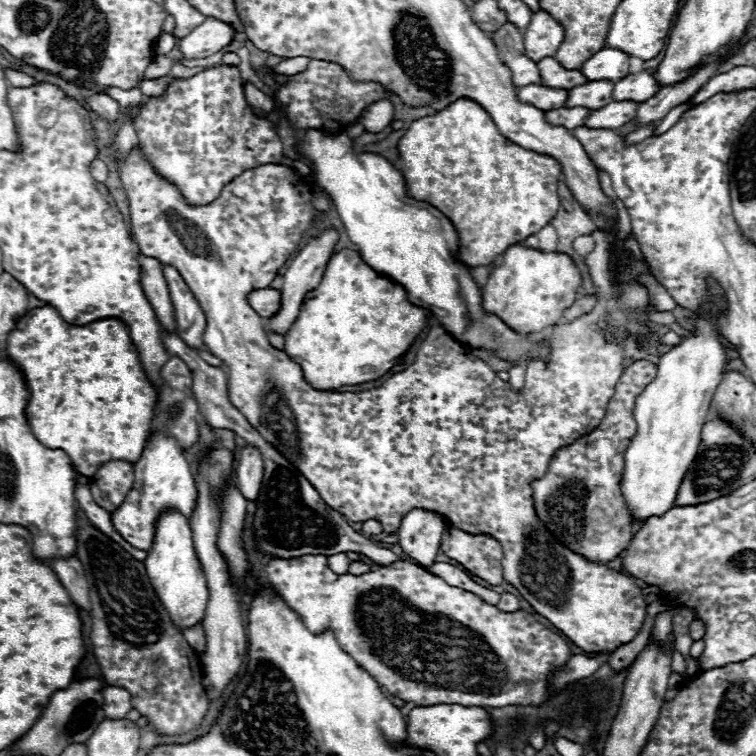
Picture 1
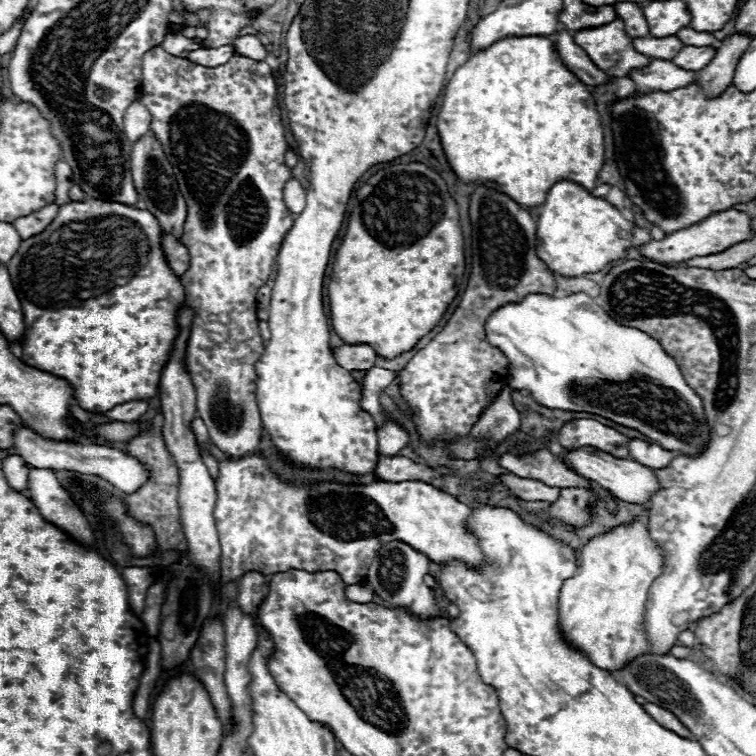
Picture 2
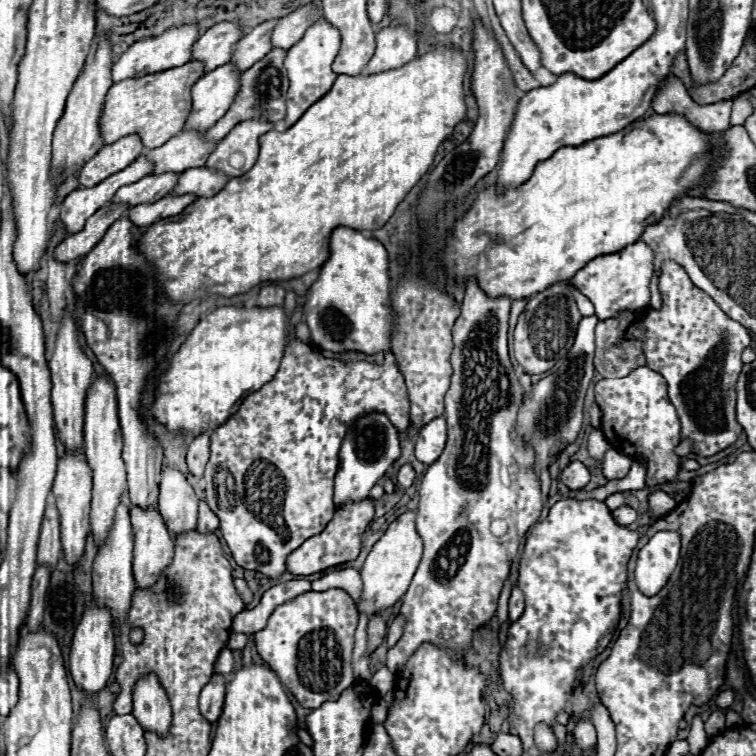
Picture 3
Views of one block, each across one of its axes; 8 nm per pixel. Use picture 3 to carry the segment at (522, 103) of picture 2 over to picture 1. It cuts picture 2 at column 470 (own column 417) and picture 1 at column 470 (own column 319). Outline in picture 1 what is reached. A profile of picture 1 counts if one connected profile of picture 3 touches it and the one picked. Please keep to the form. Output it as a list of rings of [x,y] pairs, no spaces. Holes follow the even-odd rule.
[[[460,98],[436,112],[434,116],[420,118],[410,124],[408,132],[398,142],[402,158],[402,176],[406,182],[406,194],[412,200],[428,202],[440,210],[458,232],[458,262],[468,268],[488,266],[508,246],[536,234],[558,212],[560,200],[556,194],[560,164],[546,154],[536,154],[518,144],[510,144],[494,126],[488,112],[468,100]]]

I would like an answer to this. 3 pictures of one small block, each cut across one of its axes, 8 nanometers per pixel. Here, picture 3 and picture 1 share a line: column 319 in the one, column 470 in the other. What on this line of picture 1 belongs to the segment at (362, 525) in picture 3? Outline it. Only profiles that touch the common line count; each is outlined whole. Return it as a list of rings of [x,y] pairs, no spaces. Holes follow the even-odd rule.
[[[446,530],[440,544],[442,552],[464,566],[470,574],[490,582],[502,584],[502,548],[486,534],[466,534],[460,530]]]

